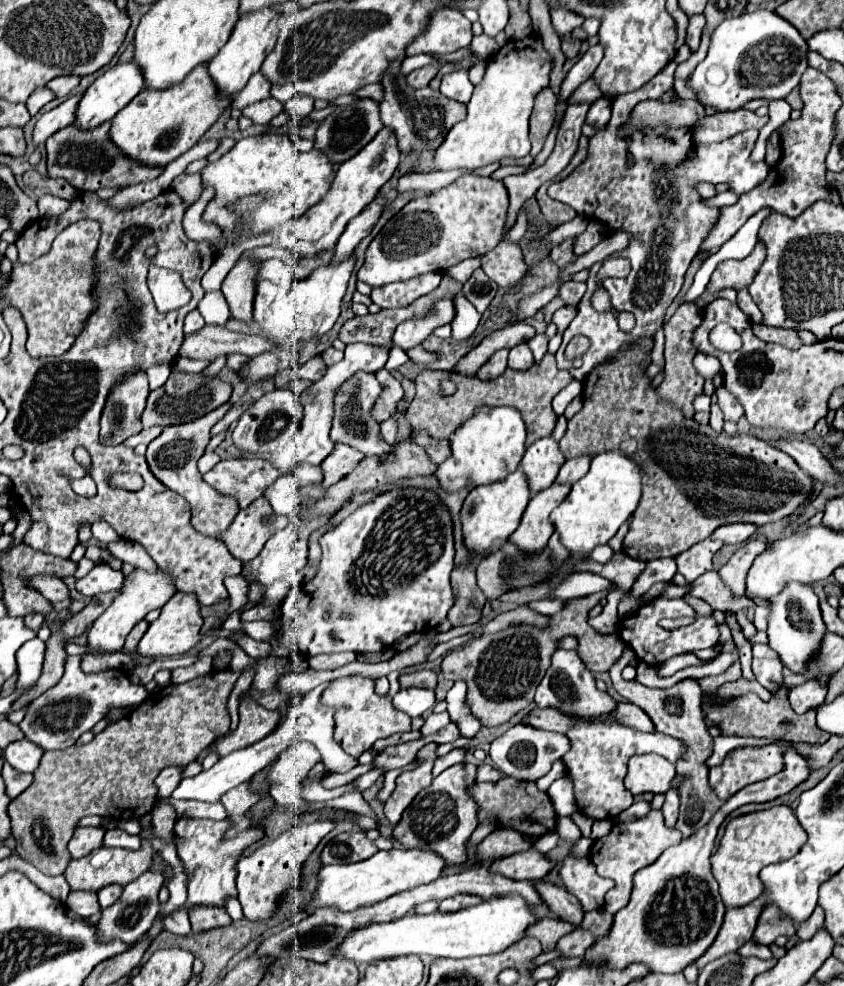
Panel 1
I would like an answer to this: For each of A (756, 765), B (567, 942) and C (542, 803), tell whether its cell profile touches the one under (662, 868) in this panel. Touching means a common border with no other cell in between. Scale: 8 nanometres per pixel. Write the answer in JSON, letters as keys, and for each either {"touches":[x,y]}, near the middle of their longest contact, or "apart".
{"A":{"touches":[757,781]},"B":{"touches":[589,947]},"C":"apart"}

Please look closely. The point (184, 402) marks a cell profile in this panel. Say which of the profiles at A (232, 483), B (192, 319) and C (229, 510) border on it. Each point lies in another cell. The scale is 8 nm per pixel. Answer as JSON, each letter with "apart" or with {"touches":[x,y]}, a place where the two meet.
{"A":"apart","B":"apart","C":{"touches":[197,417]}}

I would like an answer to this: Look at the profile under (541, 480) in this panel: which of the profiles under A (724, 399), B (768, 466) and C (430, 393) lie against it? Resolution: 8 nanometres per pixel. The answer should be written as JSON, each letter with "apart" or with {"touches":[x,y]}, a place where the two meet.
{"A":"apart","B":{"touches":[560,451]},"C":{"touches":[538,439]}}

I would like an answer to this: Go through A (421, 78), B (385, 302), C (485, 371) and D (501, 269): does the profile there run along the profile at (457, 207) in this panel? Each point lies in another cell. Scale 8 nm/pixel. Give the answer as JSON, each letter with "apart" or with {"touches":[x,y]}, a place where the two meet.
{"A":"apart","B":{"touches":[407,279]},"C":"apart","D":{"touches":[492,249]}}

